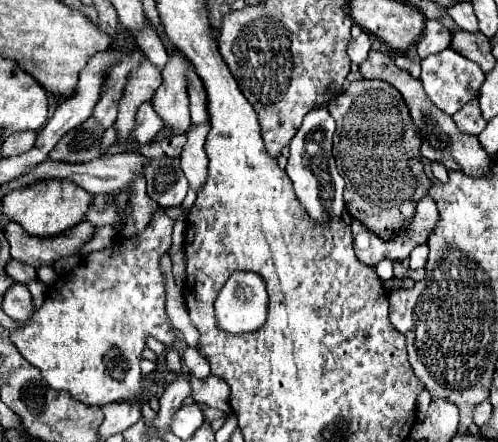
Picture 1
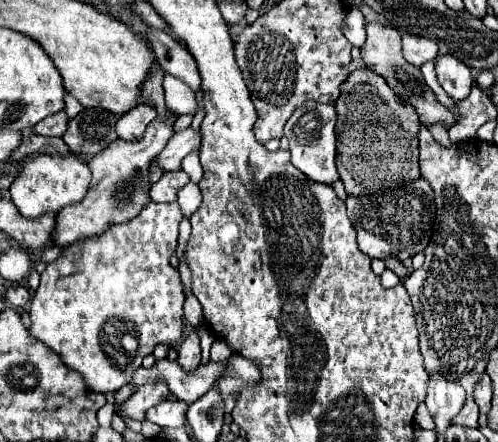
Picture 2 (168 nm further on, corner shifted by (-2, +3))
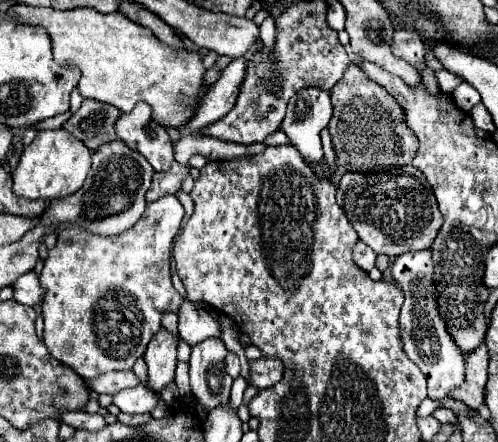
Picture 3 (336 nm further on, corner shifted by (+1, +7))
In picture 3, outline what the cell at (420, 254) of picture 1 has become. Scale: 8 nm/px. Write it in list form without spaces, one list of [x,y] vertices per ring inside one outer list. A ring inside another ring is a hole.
[[[430,250],[406,252],[396,256],[392,262],[392,278],[404,292],[404,306],[400,312],[400,338],[404,342],[404,352],[422,370],[428,380],[430,398],[448,398],[450,390],[464,382],[464,354],[448,332],[446,322],[438,312],[438,298],[434,286],[434,262]]]

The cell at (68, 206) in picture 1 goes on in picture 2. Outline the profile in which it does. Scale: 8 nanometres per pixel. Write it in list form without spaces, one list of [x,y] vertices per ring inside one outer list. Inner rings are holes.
[[[35,154],[25,162],[23,172],[9,186],[9,194],[11,194],[11,202],[17,206],[17,210],[25,218],[37,220],[47,212],[57,214],[65,206],[81,202],[87,196],[89,182],[91,182],[89,166],[85,162],[81,162],[75,154],[69,154],[69,156]]]

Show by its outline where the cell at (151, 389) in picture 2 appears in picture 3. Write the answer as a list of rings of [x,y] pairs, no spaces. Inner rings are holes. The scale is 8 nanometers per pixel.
[[[160,328],[146,352],[144,352],[144,360],[148,364],[148,378],[150,378],[150,384],[148,388],[154,392],[160,392],[168,382],[174,380],[174,370],[176,370],[176,348],[178,348],[178,342],[180,342],[180,336],[172,334],[170,330],[166,328]]]

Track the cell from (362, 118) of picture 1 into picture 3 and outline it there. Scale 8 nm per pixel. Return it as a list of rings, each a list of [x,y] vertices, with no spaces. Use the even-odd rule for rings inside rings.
[[[354,64],[330,90],[334,116],[330,136],[340,164],[352,172],[382,172],[396,166],[408,166],[416,154],[418,140],[404,124],[404,110],[380,84],[360,74]]]

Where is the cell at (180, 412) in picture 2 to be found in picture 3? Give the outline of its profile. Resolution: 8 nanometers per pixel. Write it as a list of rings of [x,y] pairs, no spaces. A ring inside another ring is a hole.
[[[134,386],[112,396],[112,402],[126,414],[148,414],[156,406],[156,400],[158,396],[144,386]]]

